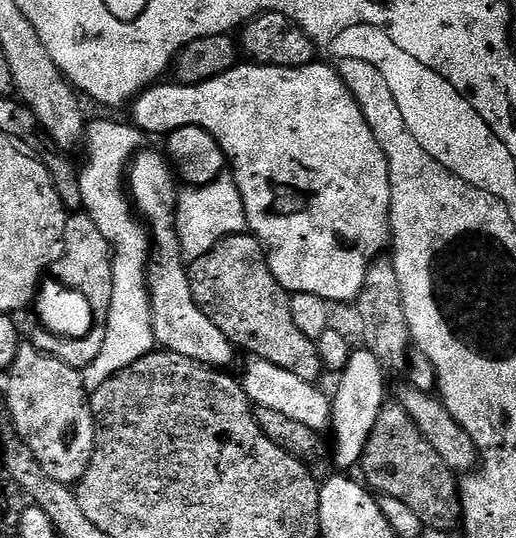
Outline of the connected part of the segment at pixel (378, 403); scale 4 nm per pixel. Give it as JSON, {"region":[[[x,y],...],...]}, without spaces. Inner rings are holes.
{"region":[[[365,348],[356,349],[349,356],[349,364],[338,375],[339,391],[333,394],[333,415],[330,433],[335,433],[335,462],[340,471],[351,472],[363,460],[365,444],[369,440],[369,432],[373,432],[373,424],[377,424],[377,416],[381,416],[387,398],[387,382],[383,366]]]}

